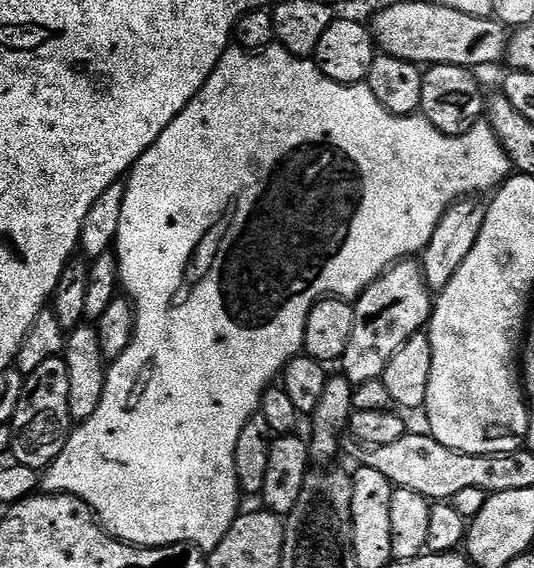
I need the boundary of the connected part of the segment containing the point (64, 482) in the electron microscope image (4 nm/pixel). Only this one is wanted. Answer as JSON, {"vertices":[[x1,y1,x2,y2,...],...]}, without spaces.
{"vertices":[[273,43,267,49,256,52,245,51,239,47,225,49,218,67,214,67,214,71,210,75,210,79,206,79,202,91,198,91,198,95,194,95,194,99,190,99,190,103,176,116,174,123,170,123,170,127,166,127,166,131,162,131,162,135,158,135,156,142,136,160,136,164,127,174,124,198,122,199,122,219,118,222,118,235,116,236,114,252,118,259,118,271,120,272,123,292,132,302,133,309,136,310,134,339,130,343,130,347,126,347,124,354,117,361,108,365,108,378,106,379,106,387,102,391,102,403,98,403,98,411,94,411,94,415,90,415,90,419,79,422,73,428,71,435,68,436,66,447,62,447,62,455,58,455,58,459,54,459,54,463,49,465,43,474,43,492,69,493,71,497,82,499,91,507,100,524,113,537,119,537,120,540,127,541,129,545,139,545,145,549,156,549,159,545,196,545,199,549,205,551,216,549,218,543,222,543,226,531,230,531,230,527,236,522,238,510,241,508,239,505,242,494,234,471,234,446,238,443,238,435,242,435,242,427,246,427,246,423,259,410,262,395,275,382,272,380,275,377,277,380,283,374,284,368,294,358,301,356,304,348,304,336,306,335,306,319,313,307,316,306,316,302,323,301,326,297,341,299,359,297,361,291,370,287,370,283,378,280,391,265,396,264,397,261,411,258,413,255,423,254,434,235,434,227,438,227,442,215,446,215,446,211,455,201,459,201,461,197,484,195,480,193,489,192,488,194,491,194,508,180,512,172,512,162,508,160,508,156,500,146,500,140,496,138,491,125,487,123,477,123,474,128,462,135,447,137,442,131,435,129,422,115,399,117,393,113,388,113,378,103,378,99,374,99,374,91,370,91,367,83,359,85,338,83,334,79,322,75,322,71,316,66,315,60,295,57,290,51,286,51,278,44]]}

